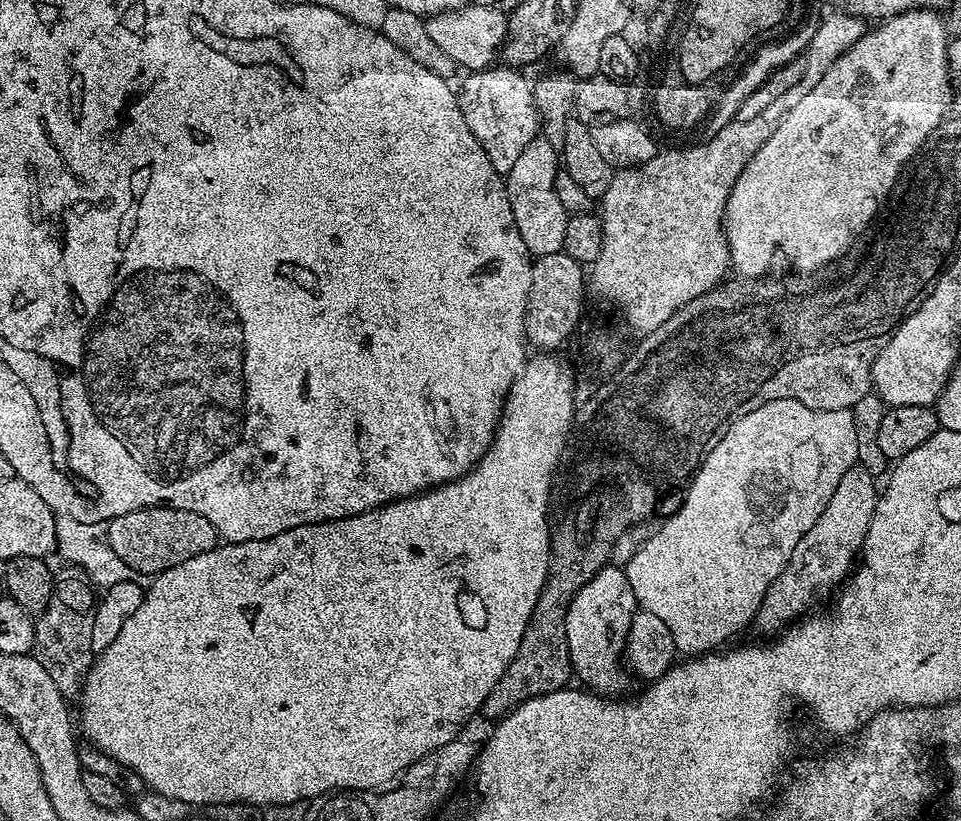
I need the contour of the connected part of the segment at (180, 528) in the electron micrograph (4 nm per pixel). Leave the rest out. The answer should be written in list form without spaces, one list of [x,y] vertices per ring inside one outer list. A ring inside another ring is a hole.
[[[157,506],[113,518],[112,544],[116,544],[116,552],[120,552],[128,564],[136,564],[136,568],[148,568],[148,578],[152,578],[170,566],[178,566],[178,562],[186,562],[186,558],[194,558],[194,554],[206,554],[217,547],[218,537],[214,526],[210,526],[202,514]]]

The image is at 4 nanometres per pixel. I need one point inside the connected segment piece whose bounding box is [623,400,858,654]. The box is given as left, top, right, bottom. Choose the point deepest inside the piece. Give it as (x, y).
(706, 571)

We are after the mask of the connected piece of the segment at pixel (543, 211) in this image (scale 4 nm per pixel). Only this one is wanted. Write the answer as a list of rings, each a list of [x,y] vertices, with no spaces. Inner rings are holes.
[[[537,138],[522,150],[518,162],[510,166],[506,173],[510,210],[514,210],[514,222],[518,226],[518,234],[522,234],[522,242],[526,242],[528,255],[535,258],[561,251],[566,238],[566,222],[568,209],[558,202],[558,194],[554,194],[554,178],[558,171],[558,148],[546,138]]]

